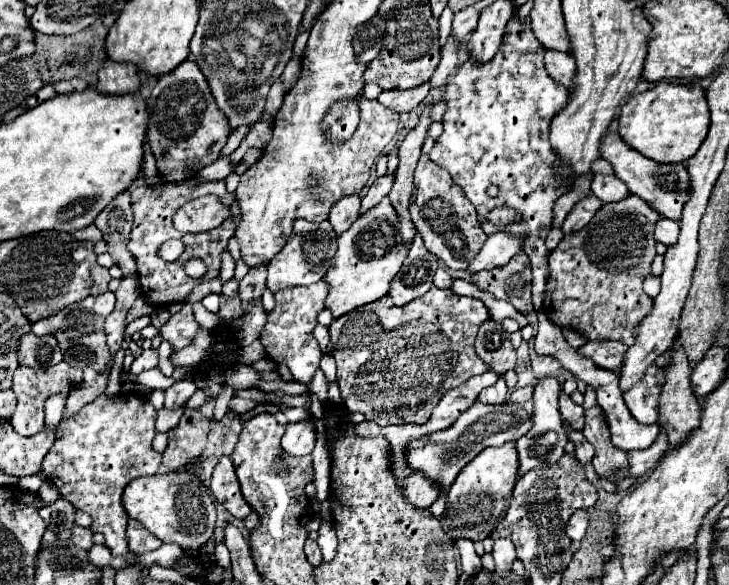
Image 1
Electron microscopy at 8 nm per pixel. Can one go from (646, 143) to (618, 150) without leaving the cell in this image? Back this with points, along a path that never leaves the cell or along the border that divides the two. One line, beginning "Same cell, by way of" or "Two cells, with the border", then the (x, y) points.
Two cells, with the border (618, 134), (624, 143), (627, 143), (632, 149), (644, 155), (644, 157), (649, 157), (652, 161), (657, 161), (661, 164), (687, 162)

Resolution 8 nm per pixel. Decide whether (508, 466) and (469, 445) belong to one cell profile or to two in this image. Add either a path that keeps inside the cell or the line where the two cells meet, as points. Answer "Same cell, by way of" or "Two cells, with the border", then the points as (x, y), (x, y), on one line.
Two cells, with the border (460, 472), (486, 447), (501, 447), (506, 443), (515, 442)

